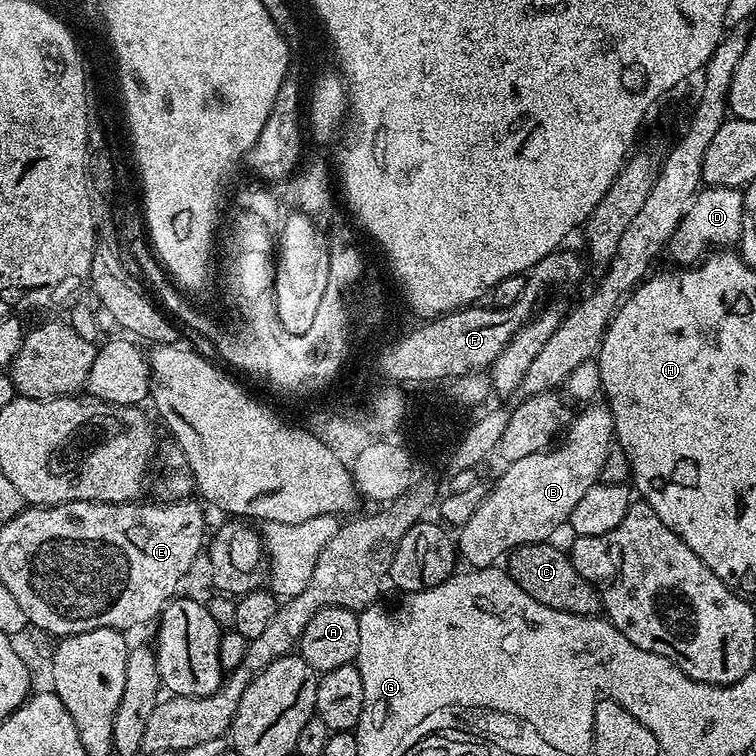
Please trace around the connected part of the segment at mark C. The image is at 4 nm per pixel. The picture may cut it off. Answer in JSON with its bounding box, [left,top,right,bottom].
[506,543,601,616]

